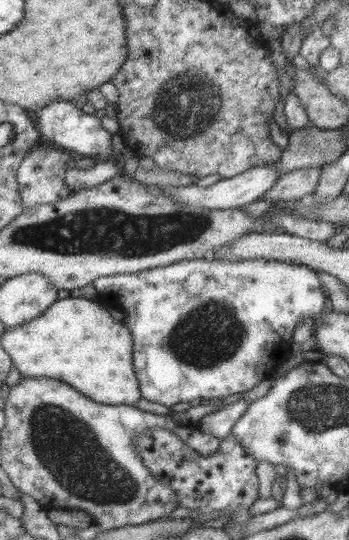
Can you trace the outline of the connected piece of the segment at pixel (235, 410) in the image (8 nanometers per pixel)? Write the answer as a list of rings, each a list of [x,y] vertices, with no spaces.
[[[243,399],[227,404],[217,411],[202,416],[195,427],[203,434],[210,434],[221,440],[230,434],[234,422],[243,414],[247,405],[248,402]]]

